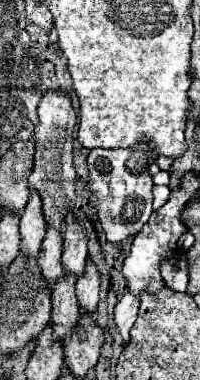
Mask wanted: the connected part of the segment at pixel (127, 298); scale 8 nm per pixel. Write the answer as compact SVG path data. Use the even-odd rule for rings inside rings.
M125 293L115 305L115 323L121 335L125 335L125 341L129 339L129 329L137 319L137 311L139 311L139 297L131 293Z

